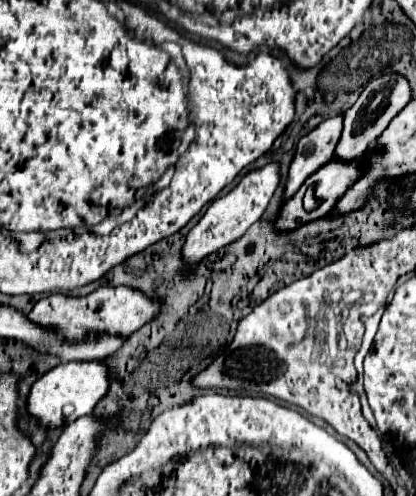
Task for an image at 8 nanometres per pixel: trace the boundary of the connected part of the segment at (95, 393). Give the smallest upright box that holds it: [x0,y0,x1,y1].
[27,361,109,431]

